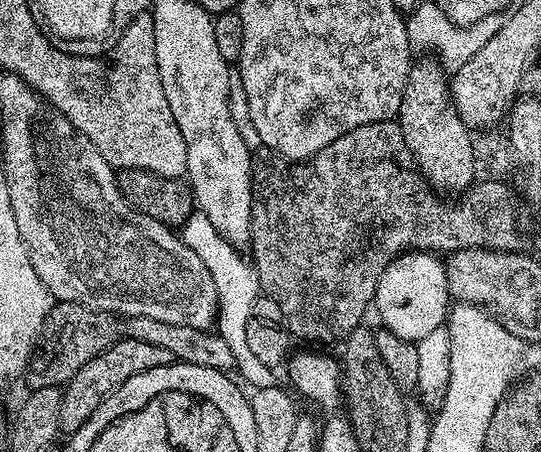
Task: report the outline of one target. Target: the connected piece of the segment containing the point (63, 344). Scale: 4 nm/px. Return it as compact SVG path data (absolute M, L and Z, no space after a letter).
M56 301L51 307L47 321L43 327L41 341L31 355L31 361L25 371L28 387L31 390L40 390L50 386L60 388L93 356L101 356L105 348L119 341L121 337L121 322L114 314L105 314L101 310L90 310L76 302Z

